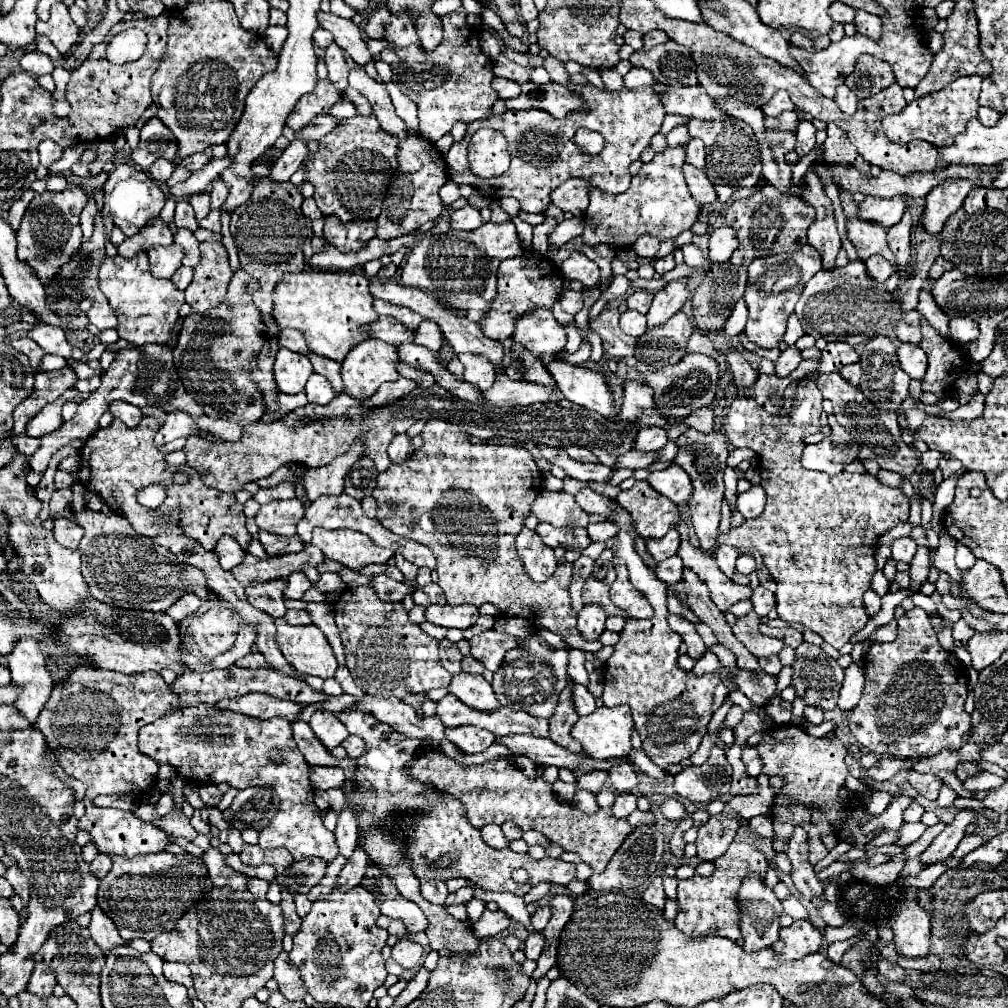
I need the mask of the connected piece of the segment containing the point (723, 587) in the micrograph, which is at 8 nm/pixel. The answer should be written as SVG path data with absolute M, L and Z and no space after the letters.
M679 521L675 527L681 533L681 547L679 547L677 555L683 559L683 563L687 567L691 567L699 575L701 581L707 583L707 587L711 591L711 599L719 607L721 613L727 613L731 609L731 605L735 605L739 601L751 599L749 585L733 583L729 577L725 577L725 573L717 567L715 561L707 559L707 555L701 549L695 549L689 545L689 529L683 521Z

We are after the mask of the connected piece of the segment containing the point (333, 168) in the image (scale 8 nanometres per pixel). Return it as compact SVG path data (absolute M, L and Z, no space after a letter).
M375 115L343 119L335 131L319 141L319 151L313 153L305 165L307 177L315 187L313 199L323 215L337 215L341 221L377 219L383 197L399 165L397 151L399 141L389 133L383 133Z

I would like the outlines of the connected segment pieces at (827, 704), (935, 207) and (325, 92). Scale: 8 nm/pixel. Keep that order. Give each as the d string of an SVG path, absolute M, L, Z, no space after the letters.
M801 643L795 649L793 687L807 705L835 709L843 683L843 669L835 659L823 653L819 645Z
M982 174L980 178L962 179L957 183L947 183L938 185L933 191L927 195L927 205L925 205L925 213L923 213L923 225L929 233L939 233L943 229L943 223L947 221L949 215L953 215L961 205L963 199L967 197L969 191L975 186L989 188L991 181L994 180L991 175Z
M319 81L313 89L313 93L303 95L297 105L293 107L293 111L287 117L287 127L299 131L305 125L309 125L309 121L321 113L329 113L331 107L341 101L341 93L329 83L329 81Z

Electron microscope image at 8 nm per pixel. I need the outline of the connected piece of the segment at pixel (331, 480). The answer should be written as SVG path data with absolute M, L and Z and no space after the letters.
M351 447L349 453L343 457L337 457L331 465L321 469L307 469L301 473L303 489L307 491L307 497L315 501L321 495L341 495L343 493L343 477L349 471L349 467L359 459L361 447Z

